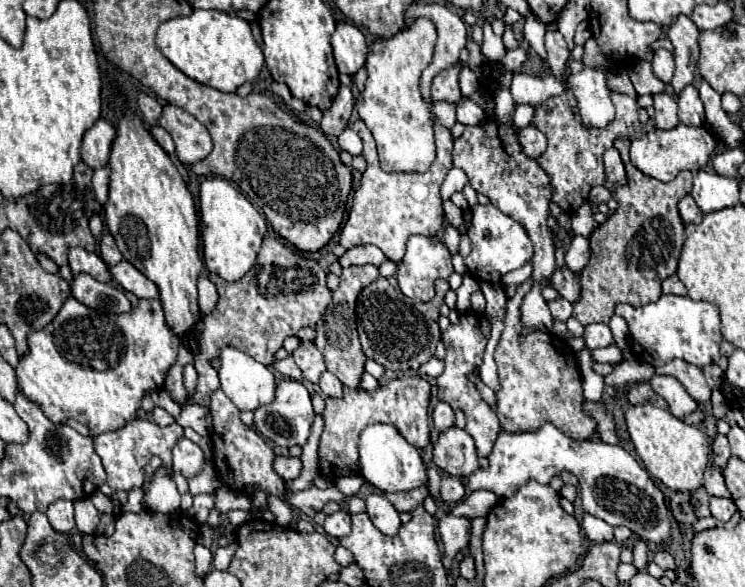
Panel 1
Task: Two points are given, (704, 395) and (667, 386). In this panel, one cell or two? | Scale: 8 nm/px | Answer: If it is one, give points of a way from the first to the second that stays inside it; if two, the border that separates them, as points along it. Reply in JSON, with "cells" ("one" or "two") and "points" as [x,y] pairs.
{"cells":"two","points":[[656,374],[677,378],[677,381],[683,385],[685,391],[695,401],[699,402]]}

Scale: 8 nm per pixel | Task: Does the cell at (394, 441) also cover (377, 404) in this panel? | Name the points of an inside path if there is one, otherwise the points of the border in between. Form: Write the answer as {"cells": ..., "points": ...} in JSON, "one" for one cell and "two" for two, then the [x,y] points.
{"cells":"two","points":[[358,473],[358,440],[361,431],[367,425],[375,423],[394,425],[413,447],[421,451]]}

